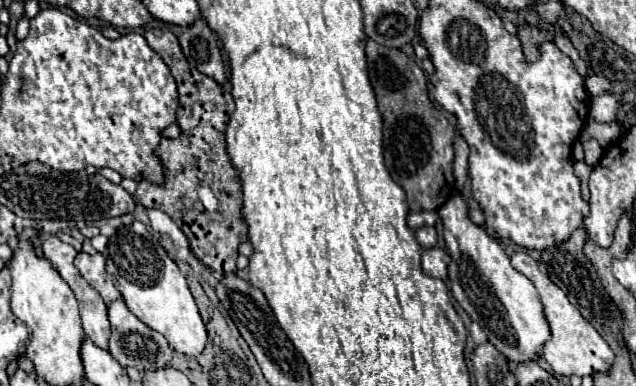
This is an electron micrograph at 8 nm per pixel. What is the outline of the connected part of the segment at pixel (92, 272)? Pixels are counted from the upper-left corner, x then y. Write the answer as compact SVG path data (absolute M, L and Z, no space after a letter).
M78 253L74 265L80 269L80 275L104 297L106 305L110 305L114 299L120 299L118 289L114 287L112 279L106 275L106 263L100 253L96 255Z

